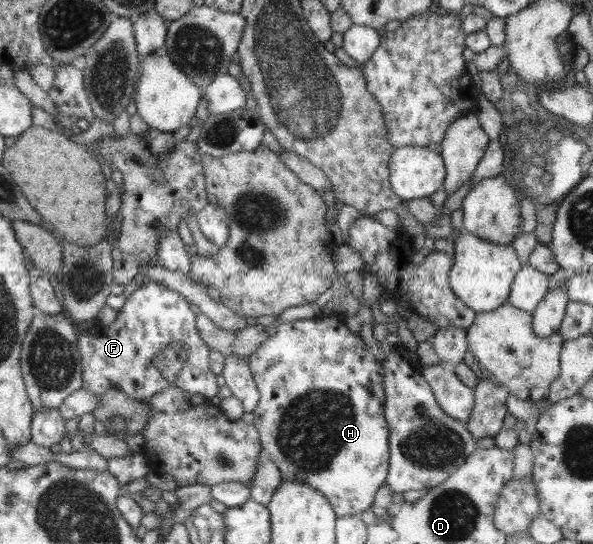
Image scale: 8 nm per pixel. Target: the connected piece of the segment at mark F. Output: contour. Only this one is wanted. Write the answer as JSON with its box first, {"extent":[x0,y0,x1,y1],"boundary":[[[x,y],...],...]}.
{"extent":[78,281,219,401],"boundary":[[[145,281],[138,288],[127,296],[124,307],[118,311],[118,318],[108,326],[100,326],[94,323],[89,330],[80,333],[78,331],[78,348],[81,357],[83,388],[91,390],[96,396],[102,396],[110,388],[119,388],[130,398],[137,401],[150,400],[153,394],[169,387],[168,380],[162,377],[160,370],[154,366],[152,358],[156,357],[163,348],[170,347],[170,343],[180,343],[181,348],[186,349],[188,358],[186,364],[180,370],[180,376],[176,378],[175,386],[185,390],[186,394],[192,397],[194,394],[211,399],[219,392],[216,383],[216,375],[210,370],[211,349],[202,341],[196,329],[196,314],[190,309],[190,304],[182,297],[182,294],[168,289],[162,283]]]}

